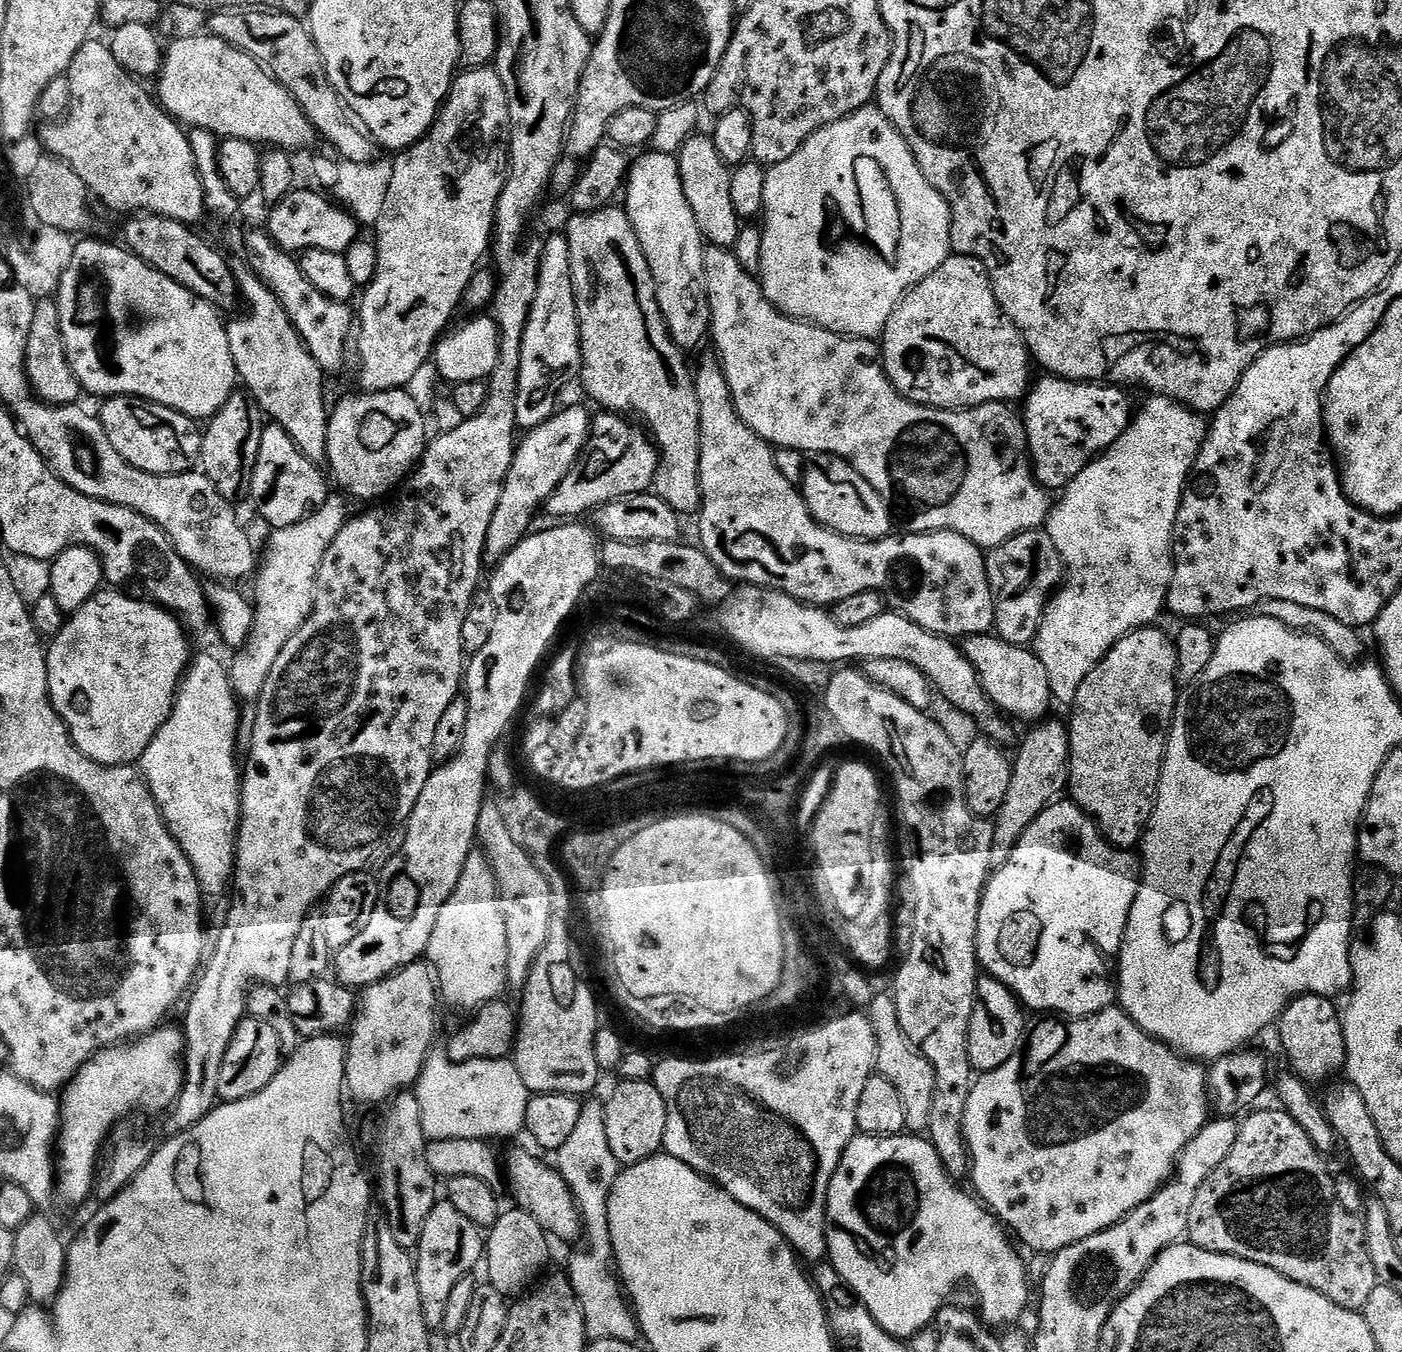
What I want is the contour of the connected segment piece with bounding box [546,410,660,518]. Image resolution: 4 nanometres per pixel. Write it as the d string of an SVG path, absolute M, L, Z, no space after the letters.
M601 411L592 422L588 440L576 460L575 466L562 478L558 490L550 494L546 512L556 518L580 518L583 512L591 513L611 500L648 492L656 483L656 467L660 454L651 436L639 423L623 415Z

